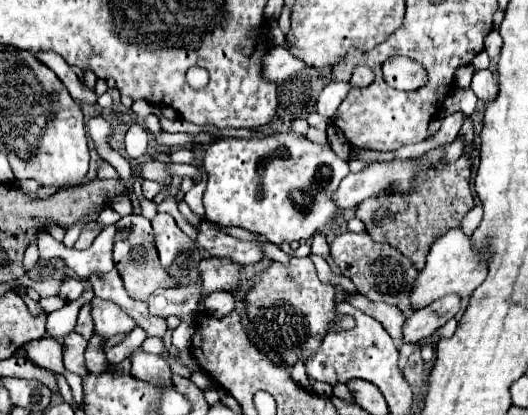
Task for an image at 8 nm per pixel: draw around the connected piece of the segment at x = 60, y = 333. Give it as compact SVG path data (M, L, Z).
M88 284L85 288L82 296L72 303L68 303L66 307L54 311L54 313L48 313L48 321L46 321L46 333L54 339L62 339L64 335L68 335L70 331L74 331L74 325L76 325L76 317L78 317L78 311L80 307L91 301L95 294L91 284Z

